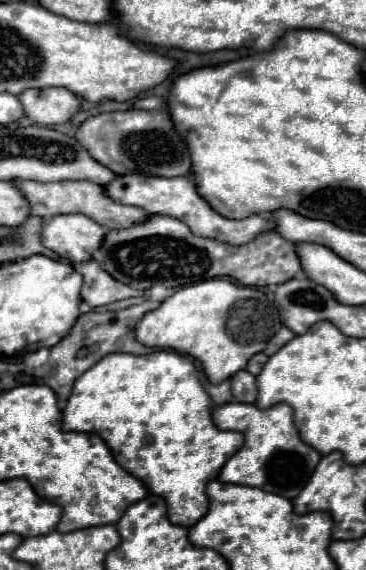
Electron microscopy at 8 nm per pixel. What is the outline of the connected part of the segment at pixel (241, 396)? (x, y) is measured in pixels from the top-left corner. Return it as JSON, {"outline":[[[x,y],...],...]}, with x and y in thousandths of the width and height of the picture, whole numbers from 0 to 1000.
{"outline":[[[653,649],[653,656],[642,656],[631,663],[631,688],[637,698],[648,705],[675,705],[691,709],[702,698],[702,677],[697,677],[697,660],[680,656],[675,649]]]}

